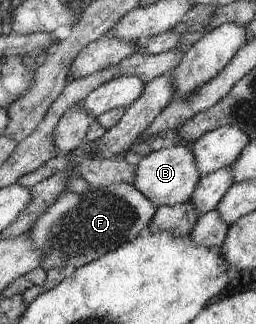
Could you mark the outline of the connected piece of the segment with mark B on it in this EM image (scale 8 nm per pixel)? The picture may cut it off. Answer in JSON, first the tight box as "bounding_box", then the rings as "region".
{"bounding_box":[133,144,202,206],"region":[[[181,144],[152,151],[137,164],[137,176],[133,180],[141,194],[145,194],[151,203],[161,206],[174,206],[189,203],[202,180],[202,172],[198,168],[198,158],[194,150]]]}

